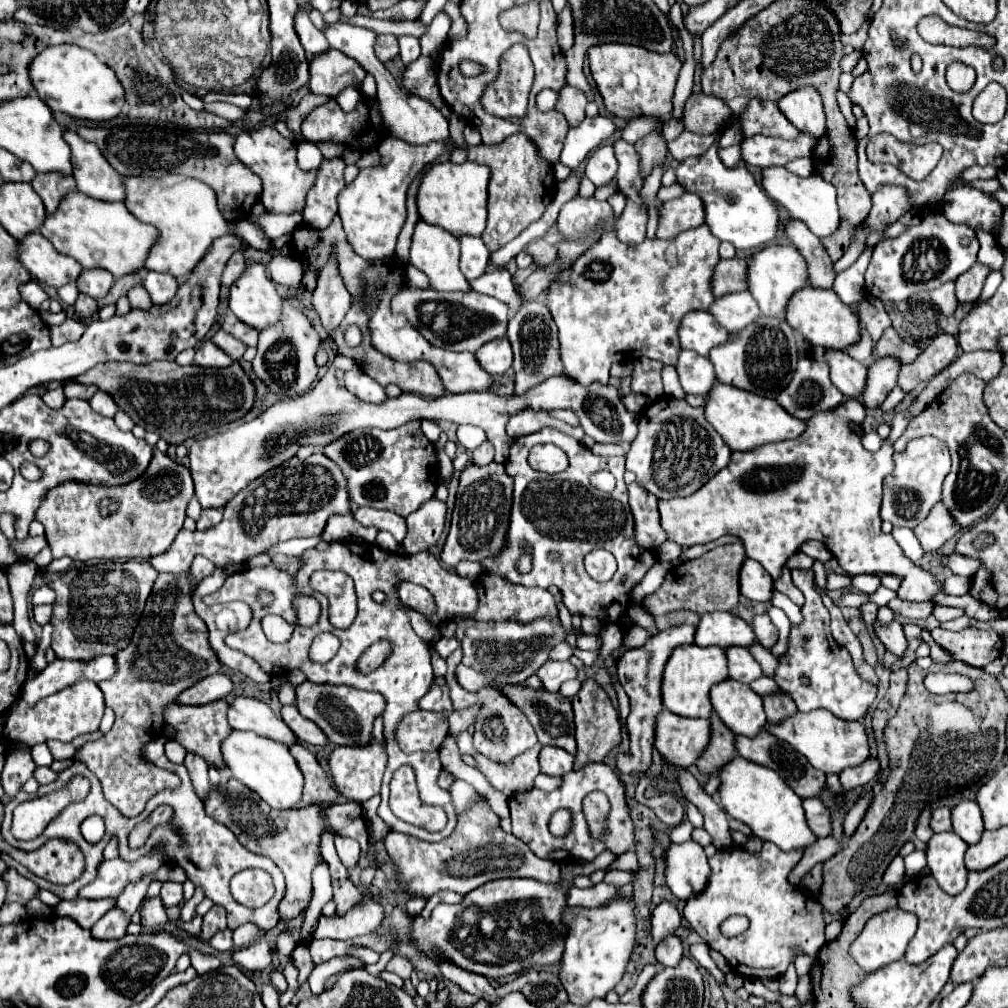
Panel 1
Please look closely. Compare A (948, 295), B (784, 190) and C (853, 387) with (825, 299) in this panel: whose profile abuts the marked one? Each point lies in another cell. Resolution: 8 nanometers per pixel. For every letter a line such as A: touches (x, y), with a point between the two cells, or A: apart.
A: apart
B: apart
C: touches (836, 349)

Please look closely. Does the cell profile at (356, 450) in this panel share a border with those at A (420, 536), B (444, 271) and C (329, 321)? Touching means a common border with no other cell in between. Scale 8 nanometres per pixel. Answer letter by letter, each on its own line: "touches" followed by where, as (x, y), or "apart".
A: touches (420, 505)
B: apart
C: apart

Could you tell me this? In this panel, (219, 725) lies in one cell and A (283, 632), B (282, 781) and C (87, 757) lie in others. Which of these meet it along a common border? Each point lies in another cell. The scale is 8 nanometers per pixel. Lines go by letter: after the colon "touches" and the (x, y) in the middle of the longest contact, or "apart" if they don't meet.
A: apart
B: touches (220, 749)
C: touches (164, 711)

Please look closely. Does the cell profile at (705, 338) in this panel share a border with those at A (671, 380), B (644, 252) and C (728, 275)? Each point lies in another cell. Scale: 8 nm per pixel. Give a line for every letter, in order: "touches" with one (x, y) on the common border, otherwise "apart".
A: apart
B: touches (681, 322)
C: apart

